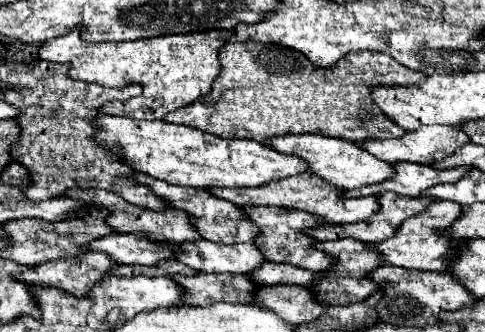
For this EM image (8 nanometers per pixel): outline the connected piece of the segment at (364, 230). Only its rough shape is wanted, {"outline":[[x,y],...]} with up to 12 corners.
{"outline":[[376,194],[380,210],[366,222],[310,228],[316,240],[392,238],[400,222],[432,198]]}

